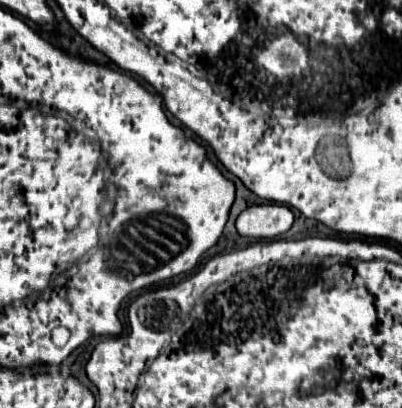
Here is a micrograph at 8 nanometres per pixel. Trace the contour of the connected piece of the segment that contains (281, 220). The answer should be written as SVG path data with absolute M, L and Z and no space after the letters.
M251 205L237 217L237 231L245 237L271 239L283 235L293 225L293 213L285 205Z

